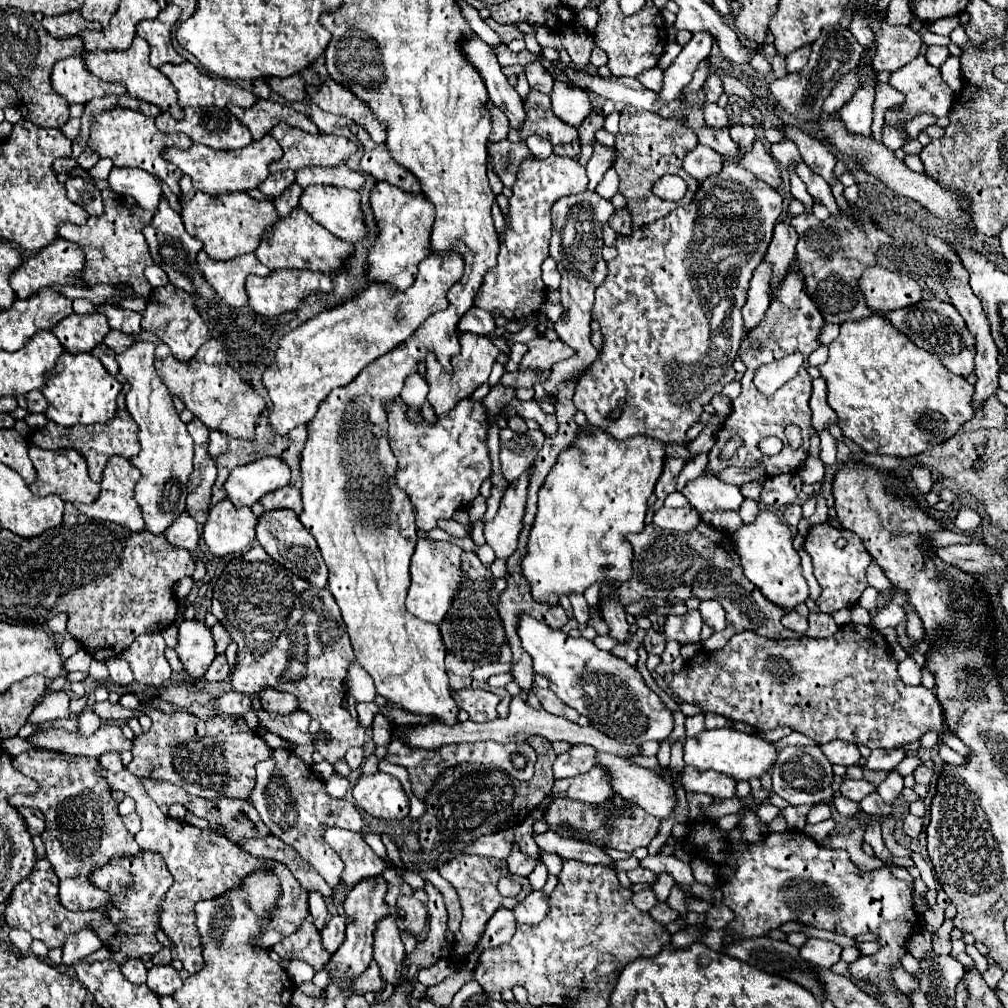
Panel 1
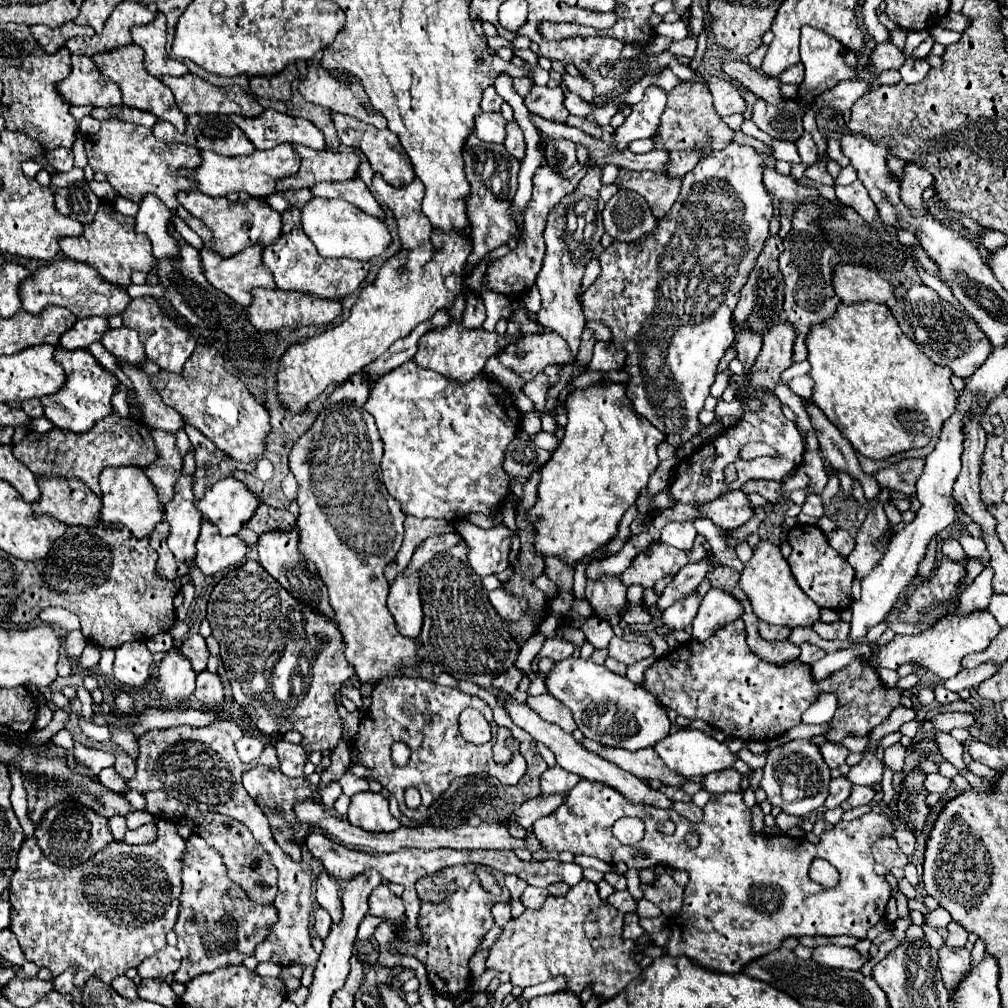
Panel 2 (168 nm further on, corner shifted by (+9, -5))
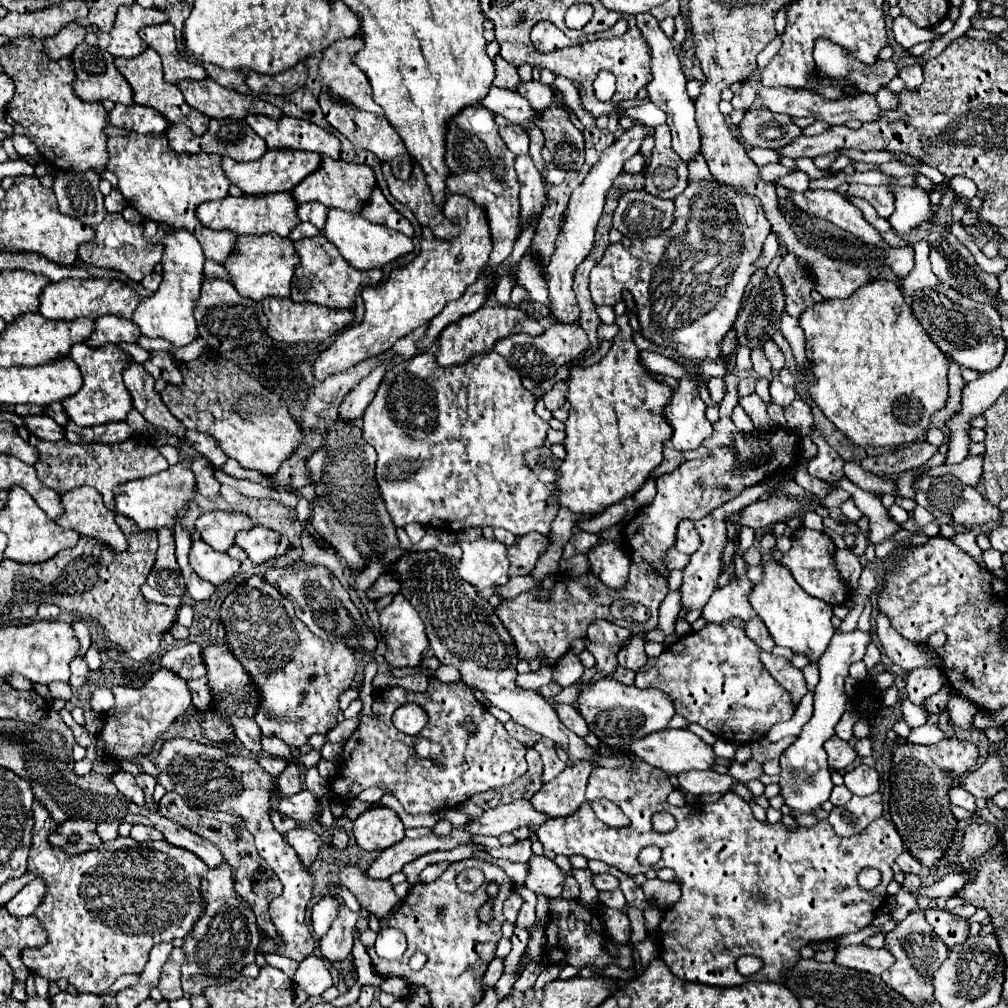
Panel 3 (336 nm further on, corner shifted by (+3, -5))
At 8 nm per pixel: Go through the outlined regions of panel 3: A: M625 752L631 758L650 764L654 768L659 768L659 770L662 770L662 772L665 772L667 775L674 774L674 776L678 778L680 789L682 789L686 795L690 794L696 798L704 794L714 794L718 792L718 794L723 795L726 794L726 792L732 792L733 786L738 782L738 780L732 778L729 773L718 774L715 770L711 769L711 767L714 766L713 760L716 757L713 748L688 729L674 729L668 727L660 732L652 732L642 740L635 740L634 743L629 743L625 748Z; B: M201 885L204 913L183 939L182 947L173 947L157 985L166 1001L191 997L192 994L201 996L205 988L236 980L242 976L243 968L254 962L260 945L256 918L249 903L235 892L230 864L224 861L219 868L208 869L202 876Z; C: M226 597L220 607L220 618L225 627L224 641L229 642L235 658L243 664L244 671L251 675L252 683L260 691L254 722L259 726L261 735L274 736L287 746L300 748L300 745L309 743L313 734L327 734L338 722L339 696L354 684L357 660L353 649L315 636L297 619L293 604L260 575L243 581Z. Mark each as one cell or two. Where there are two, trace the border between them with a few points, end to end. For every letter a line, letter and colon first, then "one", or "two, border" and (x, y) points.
A: two, border (710, 769), (691, 769), (682, 771), (676, 776)
B: two, border (182, 947), (184, 959), (179, 970), (179, 981), (184, 995)
C: one

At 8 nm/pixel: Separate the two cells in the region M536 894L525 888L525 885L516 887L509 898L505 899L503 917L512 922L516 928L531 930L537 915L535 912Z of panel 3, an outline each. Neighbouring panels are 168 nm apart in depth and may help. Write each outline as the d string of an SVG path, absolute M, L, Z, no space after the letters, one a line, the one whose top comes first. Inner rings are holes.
M521 885L515 889L519 891L521 897L523 898L523 904L519 909L517 920L515 920L514 925L516 928L521 928L522 930L531 930L531 926L533 926L537 920L535 912L537 896L532 892L532 890L525 888L525 885Z
M514 889L511 896L505 899L503 906L503 917L507 922L515 923L522 904L523 898L521 897L519 891Z

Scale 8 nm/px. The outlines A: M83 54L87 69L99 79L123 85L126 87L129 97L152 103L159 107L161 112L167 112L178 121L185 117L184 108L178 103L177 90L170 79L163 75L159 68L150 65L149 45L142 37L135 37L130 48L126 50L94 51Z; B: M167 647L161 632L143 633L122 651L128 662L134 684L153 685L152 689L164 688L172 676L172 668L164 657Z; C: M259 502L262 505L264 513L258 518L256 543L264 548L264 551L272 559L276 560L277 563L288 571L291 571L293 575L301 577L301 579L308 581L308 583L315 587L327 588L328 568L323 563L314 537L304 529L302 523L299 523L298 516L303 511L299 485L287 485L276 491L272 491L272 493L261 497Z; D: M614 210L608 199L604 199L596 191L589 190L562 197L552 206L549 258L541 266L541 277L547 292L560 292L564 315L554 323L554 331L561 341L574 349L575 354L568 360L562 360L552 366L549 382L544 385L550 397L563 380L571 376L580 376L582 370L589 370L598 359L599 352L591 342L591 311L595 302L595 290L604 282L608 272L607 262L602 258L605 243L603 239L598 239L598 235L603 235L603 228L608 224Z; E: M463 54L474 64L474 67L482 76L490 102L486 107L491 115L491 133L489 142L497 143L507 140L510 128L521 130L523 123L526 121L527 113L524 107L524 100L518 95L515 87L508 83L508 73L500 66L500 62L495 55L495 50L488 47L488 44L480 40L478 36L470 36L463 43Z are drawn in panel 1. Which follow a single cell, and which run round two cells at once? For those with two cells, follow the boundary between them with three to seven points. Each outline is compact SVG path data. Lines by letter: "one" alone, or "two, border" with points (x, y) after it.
A: one
B: one
C: two, border (264, 512), (285, 508), (293, 510), (298, 515)
D: two, border (549, 257), (555, 262), (560, 275), (557, 289)
E: two, border (490, 102), (504, 113), (510, 127)

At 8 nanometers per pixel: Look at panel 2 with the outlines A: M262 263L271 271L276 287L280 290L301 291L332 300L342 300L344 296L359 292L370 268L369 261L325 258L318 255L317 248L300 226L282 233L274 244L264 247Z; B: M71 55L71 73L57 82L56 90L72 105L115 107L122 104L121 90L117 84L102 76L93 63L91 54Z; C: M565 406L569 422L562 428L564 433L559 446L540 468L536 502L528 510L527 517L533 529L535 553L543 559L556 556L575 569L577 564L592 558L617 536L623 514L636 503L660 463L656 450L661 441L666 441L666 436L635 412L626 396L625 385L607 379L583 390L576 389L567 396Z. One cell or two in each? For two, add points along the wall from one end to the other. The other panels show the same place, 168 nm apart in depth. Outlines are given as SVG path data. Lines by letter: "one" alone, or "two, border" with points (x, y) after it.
A: one
B: one
C: one

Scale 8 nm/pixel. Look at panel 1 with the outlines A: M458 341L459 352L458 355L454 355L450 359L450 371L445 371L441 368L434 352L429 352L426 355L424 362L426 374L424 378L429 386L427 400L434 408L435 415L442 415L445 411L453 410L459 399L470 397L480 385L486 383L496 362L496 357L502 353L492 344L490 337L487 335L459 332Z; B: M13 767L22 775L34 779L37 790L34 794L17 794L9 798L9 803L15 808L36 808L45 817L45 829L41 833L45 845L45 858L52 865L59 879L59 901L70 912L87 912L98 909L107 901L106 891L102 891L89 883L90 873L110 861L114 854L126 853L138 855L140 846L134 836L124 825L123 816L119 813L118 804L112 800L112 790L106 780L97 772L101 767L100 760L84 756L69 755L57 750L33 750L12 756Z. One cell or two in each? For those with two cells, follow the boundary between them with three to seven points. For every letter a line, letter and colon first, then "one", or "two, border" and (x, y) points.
A: one
B: one

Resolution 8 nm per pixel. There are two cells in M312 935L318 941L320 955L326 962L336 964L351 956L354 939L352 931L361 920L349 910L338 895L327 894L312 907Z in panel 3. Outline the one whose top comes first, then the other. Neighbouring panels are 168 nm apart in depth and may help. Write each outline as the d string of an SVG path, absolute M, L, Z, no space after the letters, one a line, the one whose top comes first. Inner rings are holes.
M327 894L327 896L323 896L312 908L312 935L314 935L314 938L317 940L327 934L329 927L331 927L331 924L336 920L340 903L337 901L336 895Z
M339 895L336 897L340 903L336 920L329 927L327 934L317 939L319 950L321 950L320 955L327 963L331 962L331 964L344 962L351 957L351 948L354 944L352 931L361 920L359 914L354 913L344 905L343 899Z

